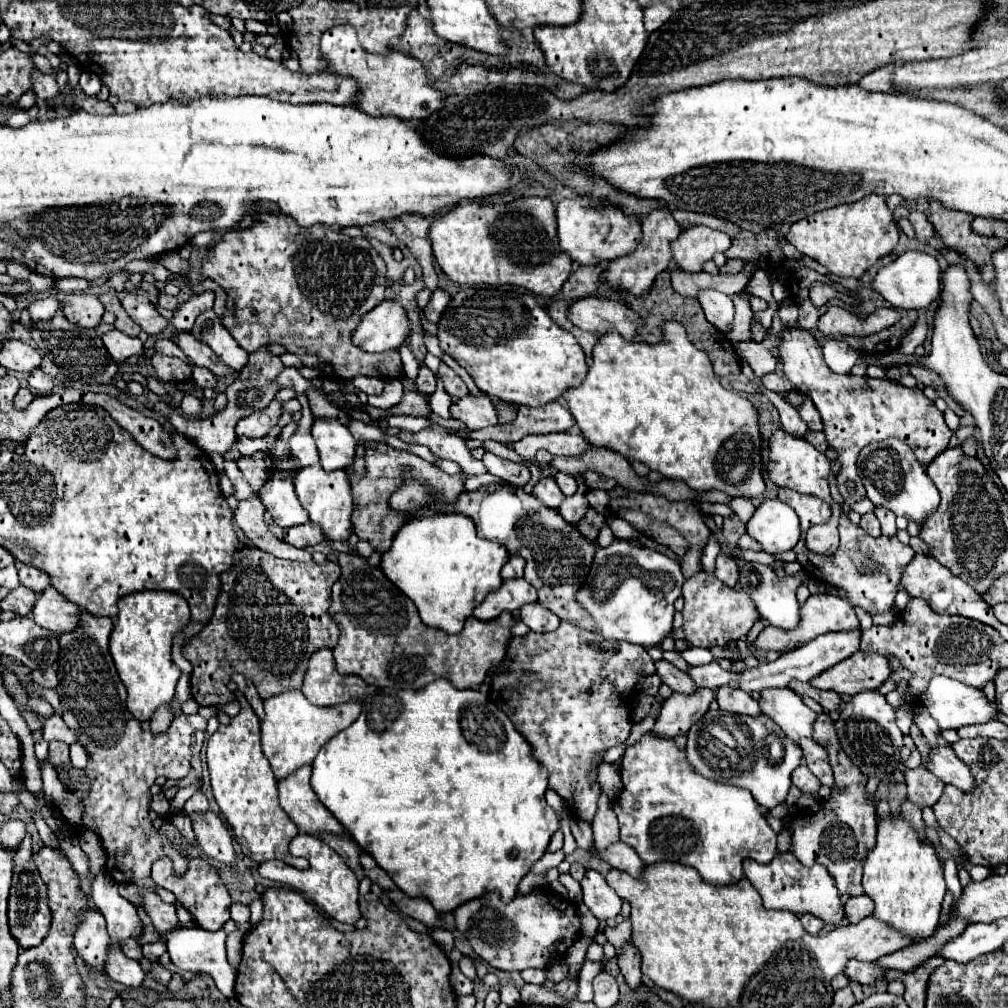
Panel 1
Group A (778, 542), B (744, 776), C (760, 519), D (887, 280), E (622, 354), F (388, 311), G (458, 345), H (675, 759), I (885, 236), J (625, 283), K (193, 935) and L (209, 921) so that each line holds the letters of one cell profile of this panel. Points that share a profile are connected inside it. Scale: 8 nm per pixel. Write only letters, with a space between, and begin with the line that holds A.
A C
B
D
E
F
G
H
I
J
K
L

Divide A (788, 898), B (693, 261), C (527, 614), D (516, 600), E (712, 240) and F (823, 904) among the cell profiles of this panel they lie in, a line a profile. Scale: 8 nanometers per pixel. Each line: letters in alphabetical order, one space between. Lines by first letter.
A F
B E
C
D

